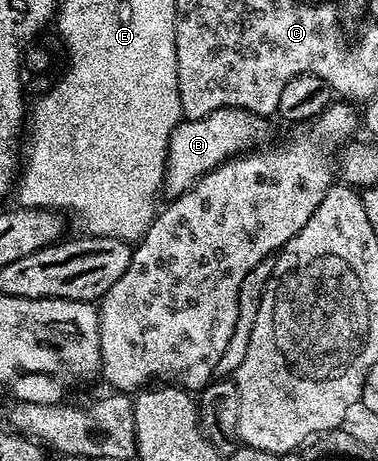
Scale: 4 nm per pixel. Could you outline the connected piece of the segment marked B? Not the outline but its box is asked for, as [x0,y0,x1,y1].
[165,108,270,198]

